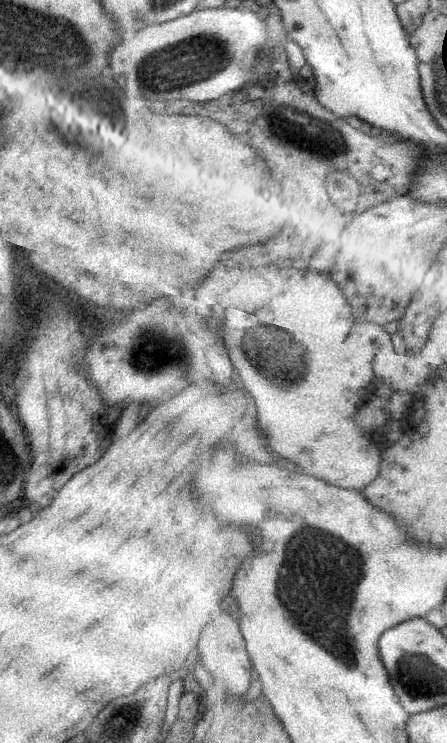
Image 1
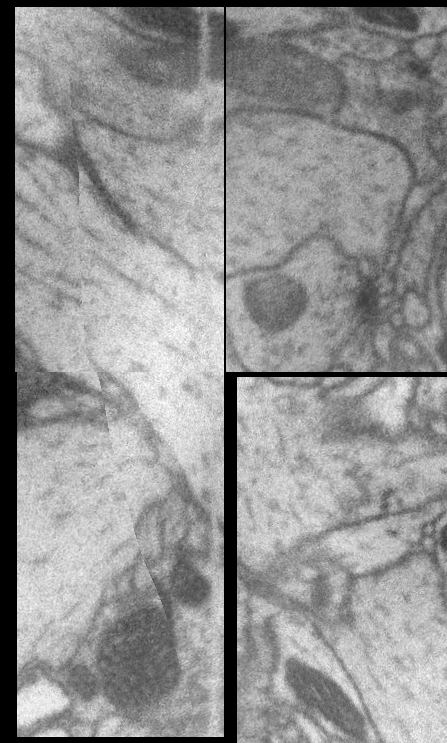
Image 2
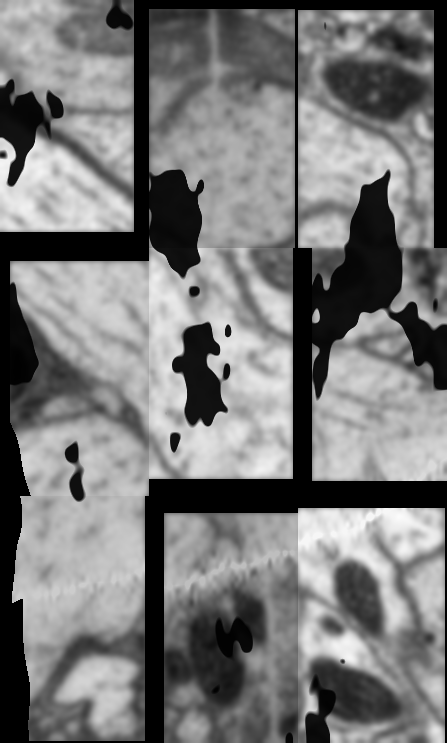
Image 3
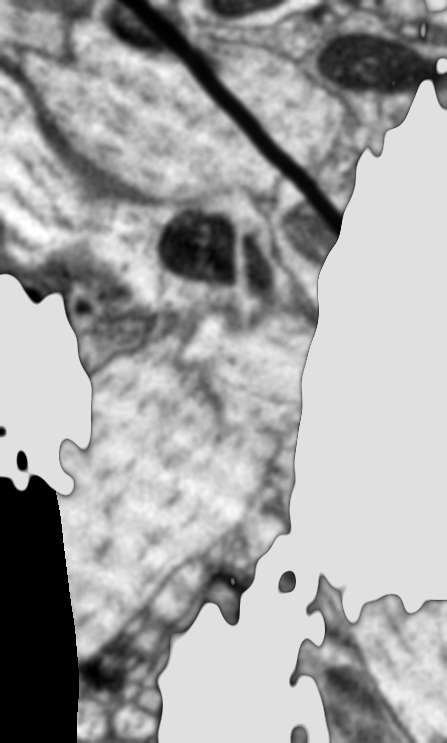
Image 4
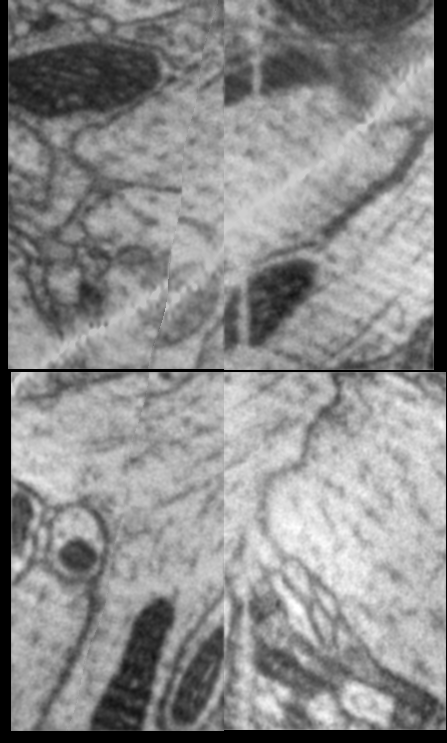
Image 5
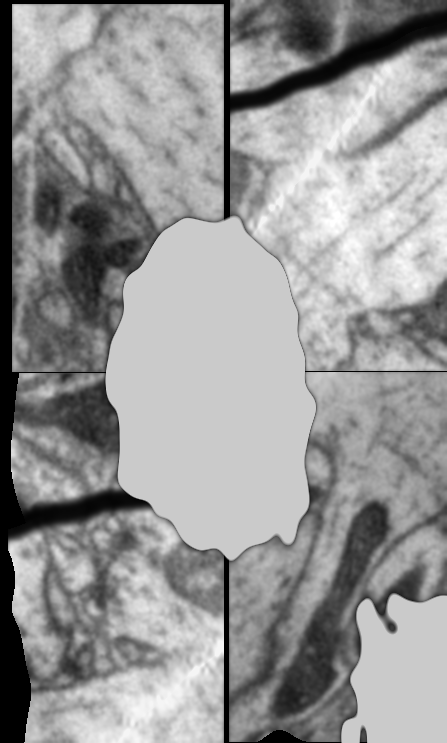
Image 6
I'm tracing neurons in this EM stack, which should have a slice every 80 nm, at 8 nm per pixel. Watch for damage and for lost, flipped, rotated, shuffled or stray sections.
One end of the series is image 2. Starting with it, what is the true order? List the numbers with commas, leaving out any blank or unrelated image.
2, 3, 6, 5, 4, 1

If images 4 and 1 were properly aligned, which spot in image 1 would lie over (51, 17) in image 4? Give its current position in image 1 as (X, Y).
(5, 116)

